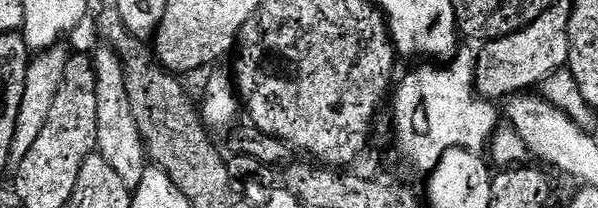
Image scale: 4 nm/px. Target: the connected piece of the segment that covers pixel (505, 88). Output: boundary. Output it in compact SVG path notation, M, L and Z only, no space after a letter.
M540 16L521 31L515 31L513 35L501 35L498 39L488 39L485 47L479 48L474 60L474 86L483 98L497 101L503 95L512 97L527 92L534 83L541 84L549 75L568 67L567 46L546 47L546 20L545 16Z

